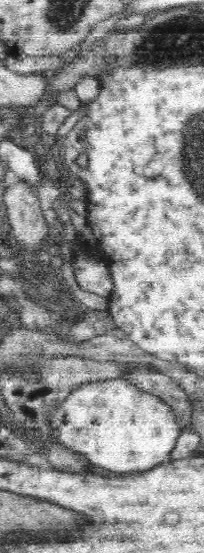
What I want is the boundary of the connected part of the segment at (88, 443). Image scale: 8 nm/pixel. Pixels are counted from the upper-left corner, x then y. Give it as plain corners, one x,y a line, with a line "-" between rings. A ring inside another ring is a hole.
123,379
78,385
50,414
49,422
57,429
58,443
117,473
143,472
164,463
183,429
172,406

